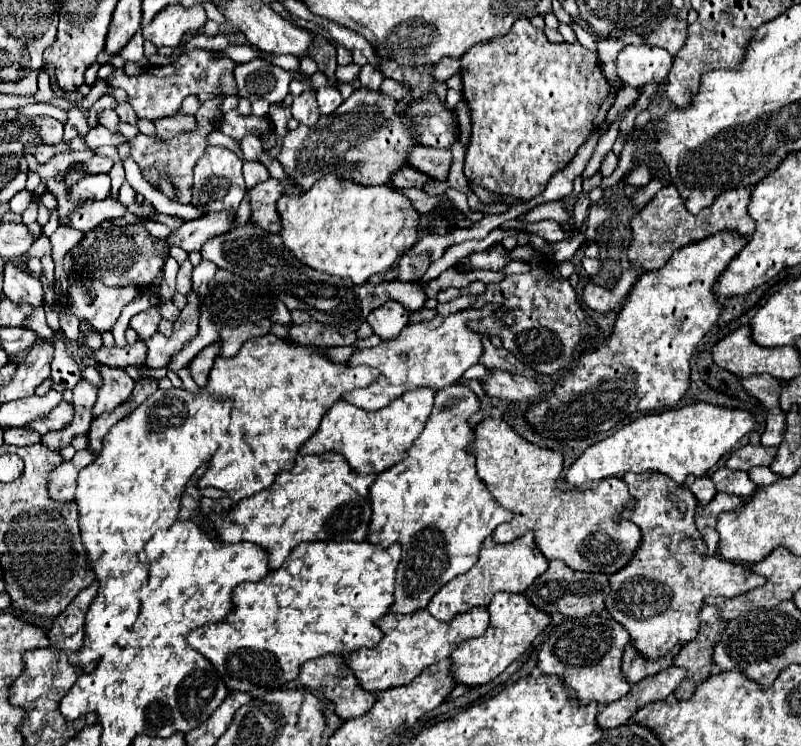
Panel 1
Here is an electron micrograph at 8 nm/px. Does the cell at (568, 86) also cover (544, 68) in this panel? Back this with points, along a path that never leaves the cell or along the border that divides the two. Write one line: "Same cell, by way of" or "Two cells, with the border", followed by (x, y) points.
Same cell, by way of (547, 74)

